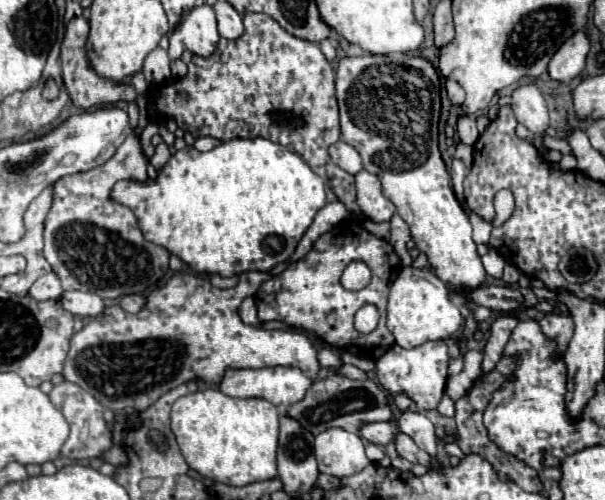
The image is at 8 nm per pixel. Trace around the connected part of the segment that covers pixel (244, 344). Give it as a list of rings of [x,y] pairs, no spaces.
[[[177,272],[173,278],[169,278],[167,286],[163,288],[157,288],[155,292],[151,292],[147,296],[147,306],[137,312],[137,314],[129,314],[125,312],[121,306],[109,306],[101,316],[93,318],[91,322],[87,322],[83,326],[83,330],[75,332],[73,338],[71,338],[71,348],[69,348],[69,354],[67,354],[67,360],[65,360],[65,366],[63,366],[63,376],[65,380],[73,382],[73,384],[79,384],[83,390],[87,390],[89,394],[93,394],[97,398],[97,402],[101,402],[105,408],[111,408],[113,412],[121,412],[125,408],[129,410],[135,410],[135,412],[141,412],[145,408],[149,408],[153,402],[157,402],[163,394],[167,394],[171,388],[177,388],[179,384],[183,382],[189,382],[189,380],[201,380],[201,382],[207,382],[207,386],[217,386],[225,374],[227,368],[265,368],[265,366],[297,366],[303,374],[309,374],[309,378],[315,378],[317,372],[319,372],[319,360],[317,360],[317,348],[315,344],[305,336],[305,334],[299,334],[299,332],[293,332],[293,330],[261,330],[261,328],[255,328],[255,326],[247,326],[241,322],[239,318],[239,304],[243,302],[243,298],[247,296],[253,296],[259,288],[259,284],[263,280],[269,280],[271,276],[267,272],[245,272],[241,274],[239,278],[239,284],[235,288],[227,288],[227,290],[221,290],[221,288],[215,288],[211,286],[209,280],[201,278],[201,276],[195,276],[195,274],[189,274],[189,272]]]

